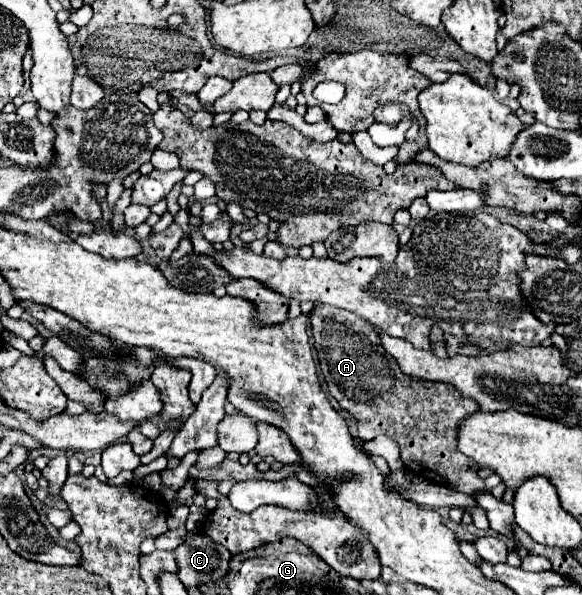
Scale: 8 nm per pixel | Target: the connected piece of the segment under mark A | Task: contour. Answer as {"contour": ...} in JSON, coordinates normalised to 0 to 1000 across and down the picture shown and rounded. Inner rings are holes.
{"contour":[[[548,513],[534,526],[534,560],[565,661],[613,708],[613,734],[624,745],[648,731],[668,731],[686,745],[699,792],[809,835],[837,825],[833,808],[820,798],[823,782],[785,755],[789,708],[823,691],[820,674],[796,667],[789,654],[761,640],[699,634],[651,580],[641,546],[610,526]]]}

